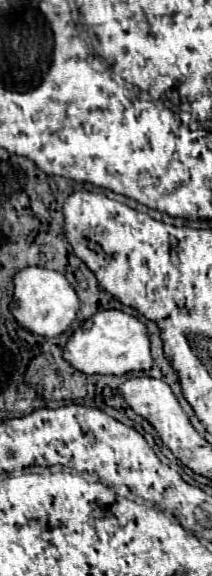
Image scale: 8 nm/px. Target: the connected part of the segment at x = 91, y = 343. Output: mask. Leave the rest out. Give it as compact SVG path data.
M104 310L94 314L80 326L66 344L66 360L84 374L116 374L150 370L154 360L150 352L150 336L144 322L122 310Z

